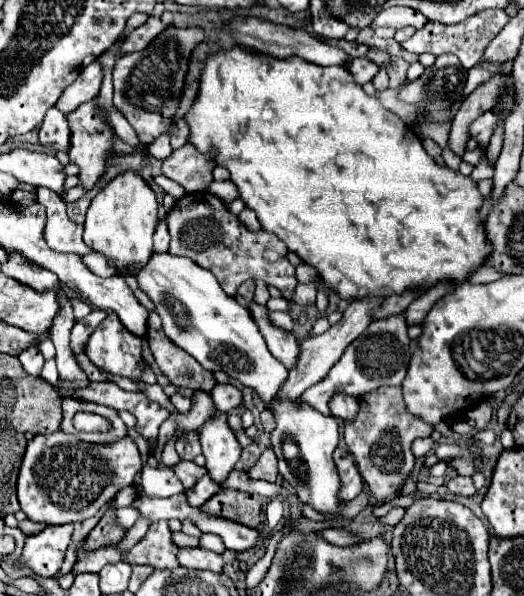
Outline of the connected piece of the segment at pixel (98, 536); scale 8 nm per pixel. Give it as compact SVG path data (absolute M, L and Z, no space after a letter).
M113 507L108 508L94 527L94 541L86 541L86 551L116 545L124 537L124 531L114 525L114 517L116 517L116 509Z

